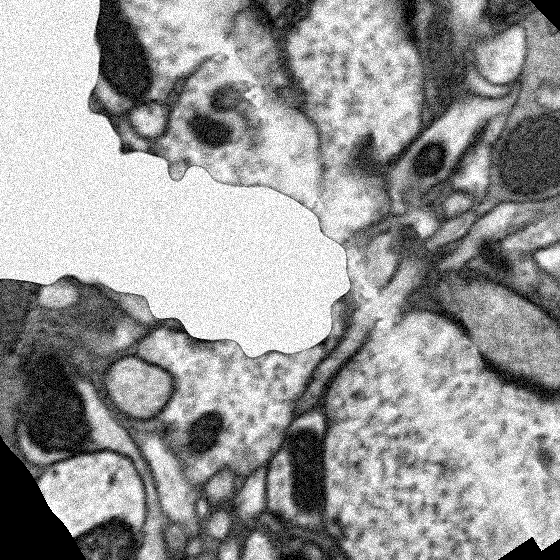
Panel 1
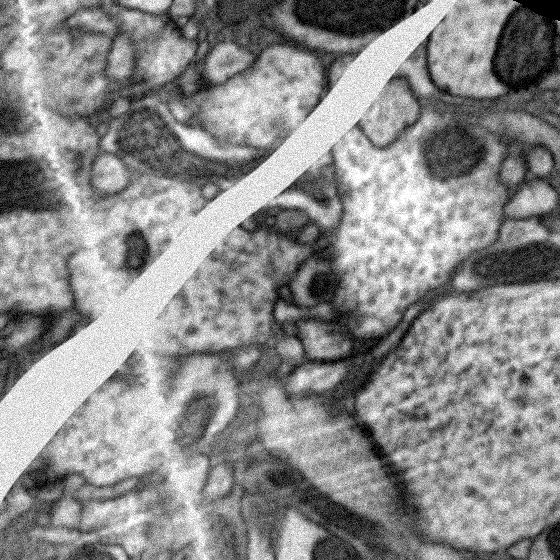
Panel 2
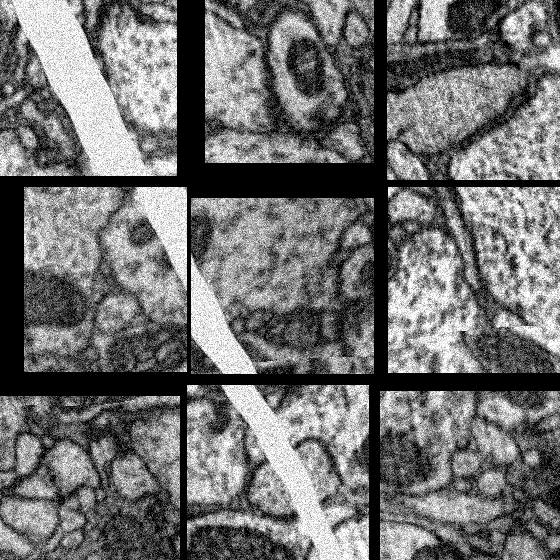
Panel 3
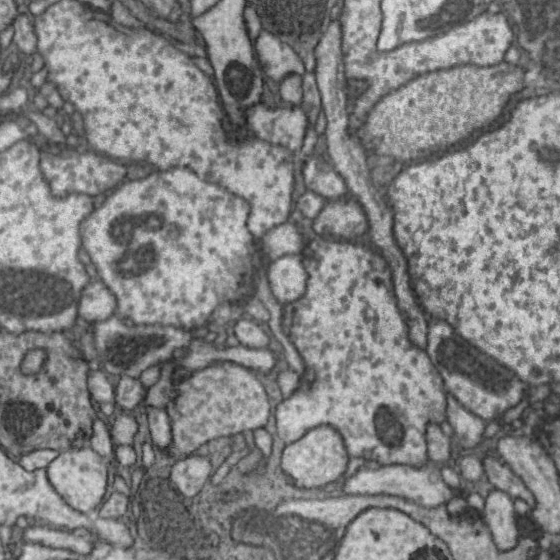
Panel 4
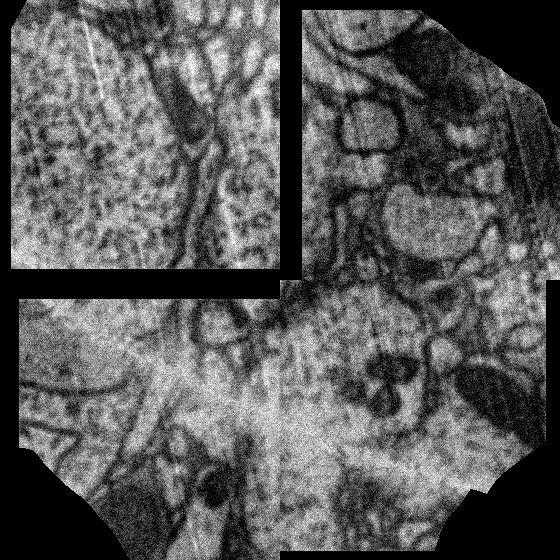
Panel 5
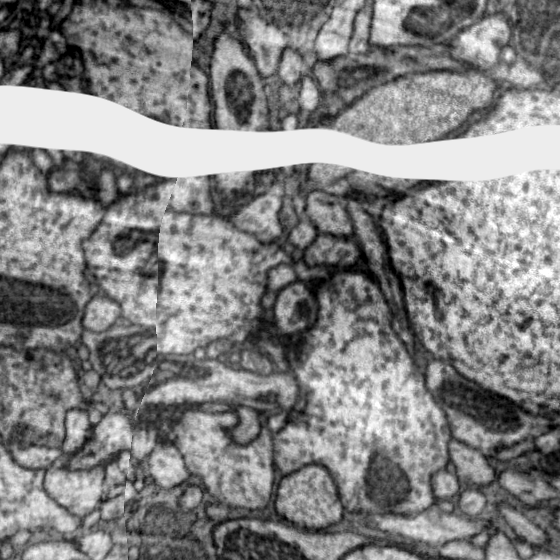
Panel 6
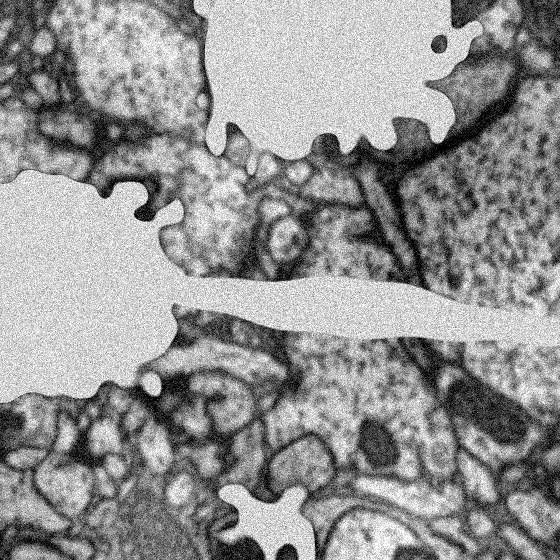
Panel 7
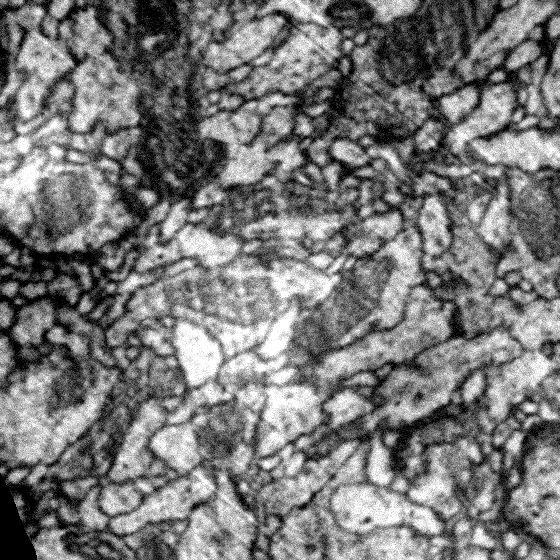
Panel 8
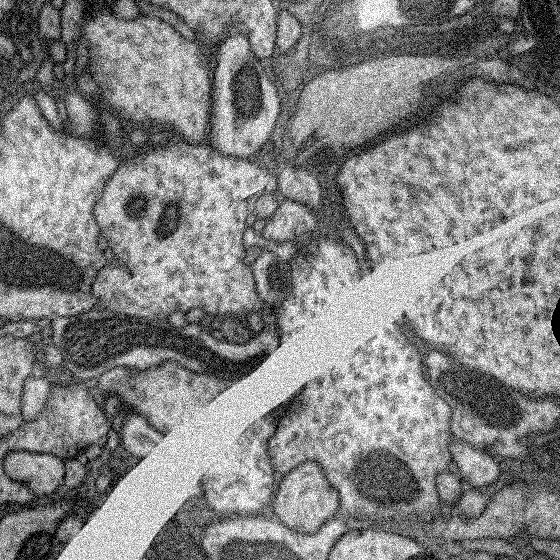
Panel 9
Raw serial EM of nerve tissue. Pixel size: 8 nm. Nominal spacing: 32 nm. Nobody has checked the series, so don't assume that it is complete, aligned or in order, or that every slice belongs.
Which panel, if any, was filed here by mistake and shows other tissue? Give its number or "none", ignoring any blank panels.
8

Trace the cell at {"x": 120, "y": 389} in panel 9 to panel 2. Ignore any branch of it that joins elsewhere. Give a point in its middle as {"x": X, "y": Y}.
{"x": 268, "y": 104}

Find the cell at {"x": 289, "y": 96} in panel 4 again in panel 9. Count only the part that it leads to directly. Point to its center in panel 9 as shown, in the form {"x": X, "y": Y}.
{"x": 287, "y": 31}

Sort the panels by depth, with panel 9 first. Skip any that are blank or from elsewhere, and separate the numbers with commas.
9, 2, 3, 6, 7, 1, 4, 5

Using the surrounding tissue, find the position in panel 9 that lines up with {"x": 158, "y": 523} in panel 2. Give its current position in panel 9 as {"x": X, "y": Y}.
{"x": 230, "y": 4}

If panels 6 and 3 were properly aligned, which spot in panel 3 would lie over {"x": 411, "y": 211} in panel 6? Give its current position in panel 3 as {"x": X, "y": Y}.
{"x": 474, "y": 160}

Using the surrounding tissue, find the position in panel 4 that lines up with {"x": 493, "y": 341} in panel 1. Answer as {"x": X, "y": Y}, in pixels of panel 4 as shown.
{"x": 425, "y": 132}

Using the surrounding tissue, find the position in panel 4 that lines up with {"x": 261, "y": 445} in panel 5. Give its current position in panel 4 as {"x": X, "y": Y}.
{"x": 221, "y": 133}

